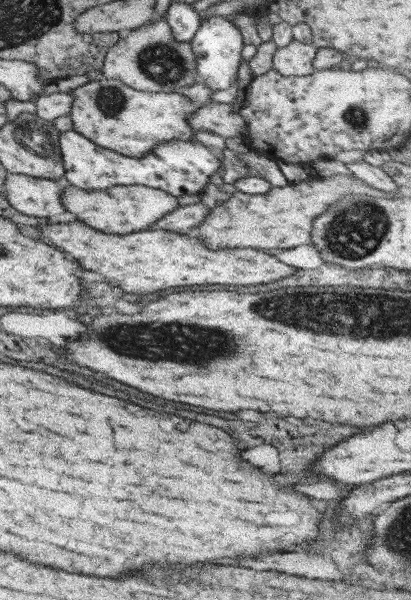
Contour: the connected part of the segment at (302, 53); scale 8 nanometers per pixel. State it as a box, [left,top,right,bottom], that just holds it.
[273,40,317,77]

